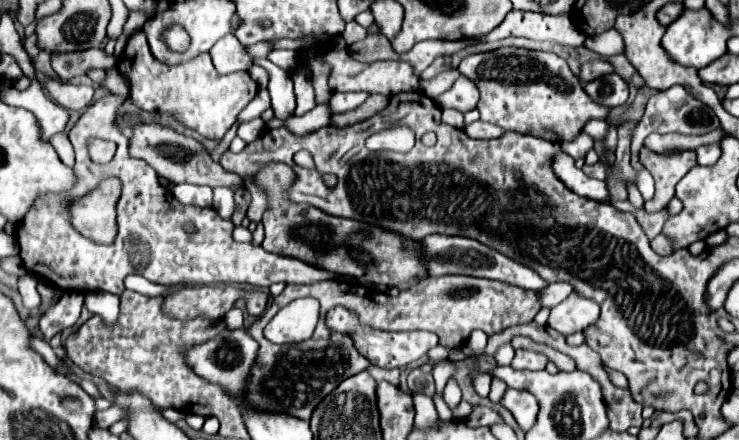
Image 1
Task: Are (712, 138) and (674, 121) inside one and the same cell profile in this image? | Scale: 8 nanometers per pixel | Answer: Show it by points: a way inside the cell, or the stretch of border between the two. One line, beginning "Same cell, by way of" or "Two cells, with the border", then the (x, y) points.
Two cells, with the border (643, 147), (643, 141), (651, 133), (680, 133), (687, 135), (704, 135), (709, 134), (714, 130), (721, 129)

